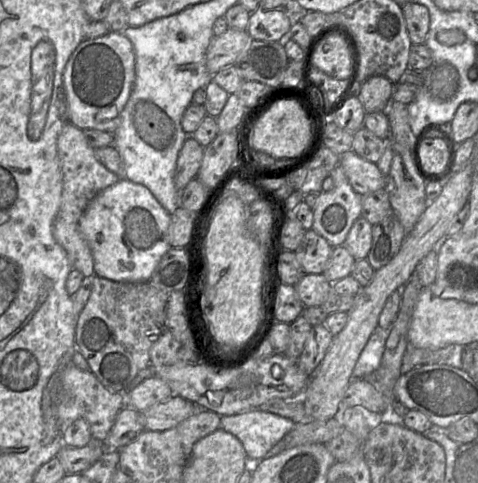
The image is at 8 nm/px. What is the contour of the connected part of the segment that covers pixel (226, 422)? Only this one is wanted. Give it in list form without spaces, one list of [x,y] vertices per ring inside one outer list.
[[[250,410],[221,416],[219,428],[234,435],[242,443],[250,462],[259,462],[294,425],[288,418],[266,411]]]

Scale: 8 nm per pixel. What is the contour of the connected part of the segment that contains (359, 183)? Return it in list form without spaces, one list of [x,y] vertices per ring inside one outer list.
[[[352,150],[340,155],[339,166],[352,188],[361,196],[386,187],[387,178],[377,164],[363,159]]]

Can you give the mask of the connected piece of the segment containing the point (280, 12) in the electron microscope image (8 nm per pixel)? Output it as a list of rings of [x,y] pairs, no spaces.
[[[284,9],[257,10],[250,13],[246,31],[252,40],[283,42],[293,22]]]

